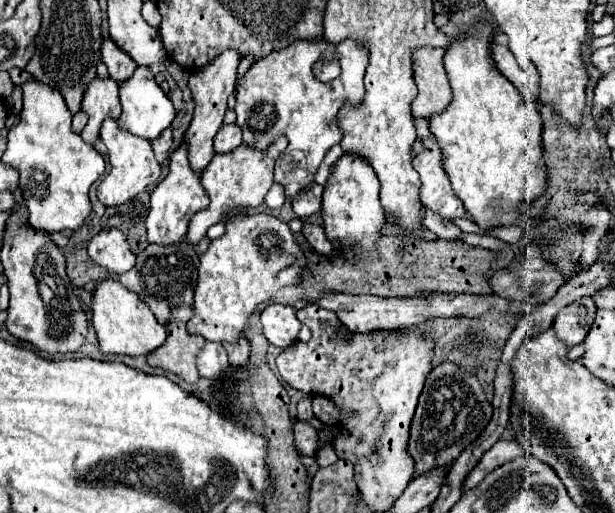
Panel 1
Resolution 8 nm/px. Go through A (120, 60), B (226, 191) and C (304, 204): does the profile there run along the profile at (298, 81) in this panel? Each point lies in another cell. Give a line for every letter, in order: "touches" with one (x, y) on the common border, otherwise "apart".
A: apart
B: touches (268, 149)
C: touches (303, 192)

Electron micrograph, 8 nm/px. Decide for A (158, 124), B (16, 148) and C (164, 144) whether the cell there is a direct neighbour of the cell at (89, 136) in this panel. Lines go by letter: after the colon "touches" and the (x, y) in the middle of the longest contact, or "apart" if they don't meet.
A: touches (120, 102)
B: touches (86, 141)
C: apart

